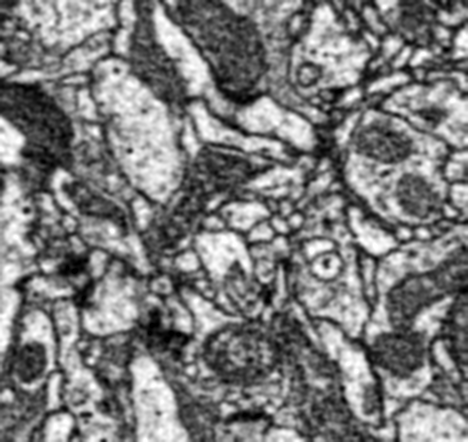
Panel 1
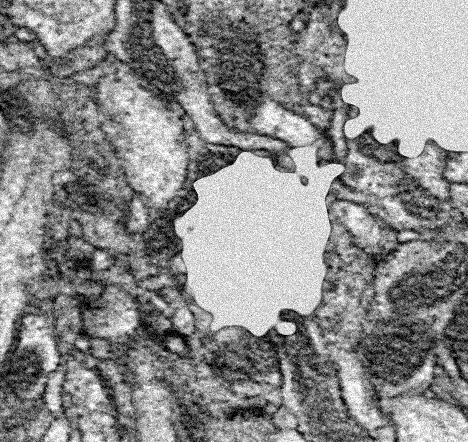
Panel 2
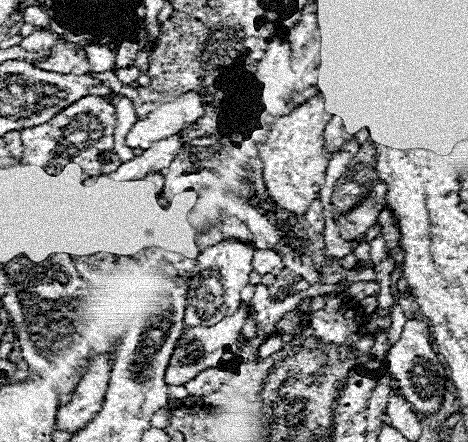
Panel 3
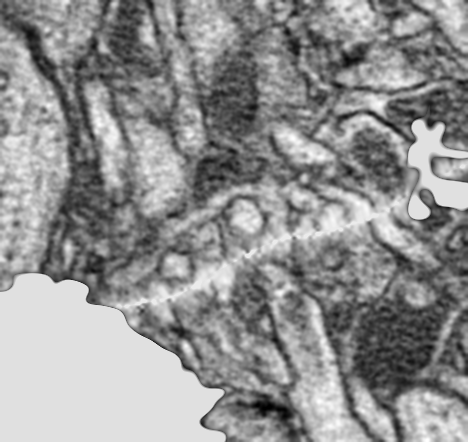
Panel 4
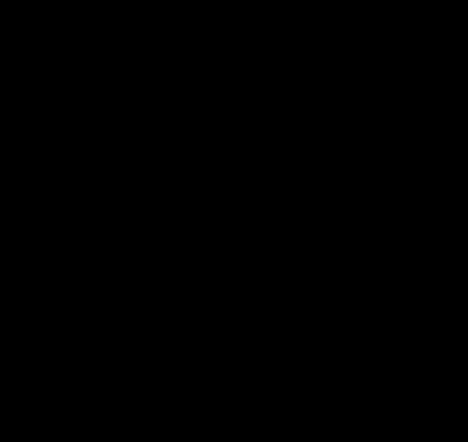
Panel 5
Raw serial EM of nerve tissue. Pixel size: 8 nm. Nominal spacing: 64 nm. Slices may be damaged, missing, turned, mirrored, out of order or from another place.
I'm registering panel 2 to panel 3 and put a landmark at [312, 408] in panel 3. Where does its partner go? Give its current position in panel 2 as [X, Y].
[135, 408]

